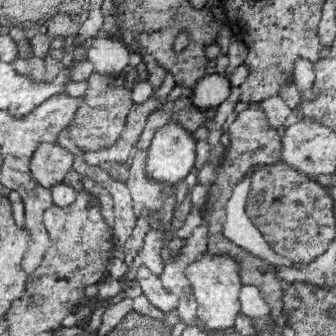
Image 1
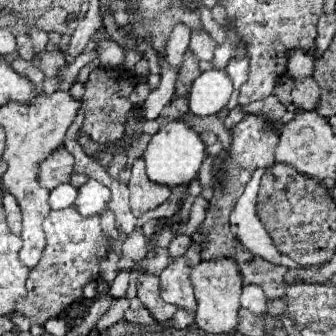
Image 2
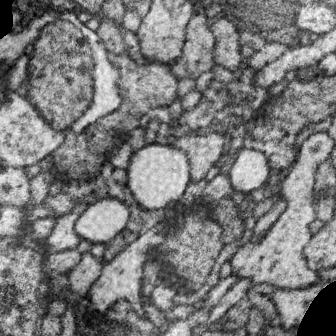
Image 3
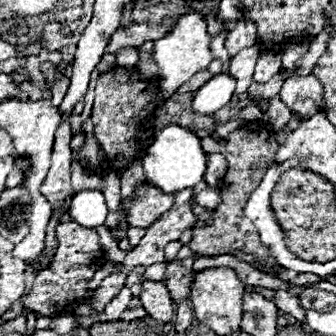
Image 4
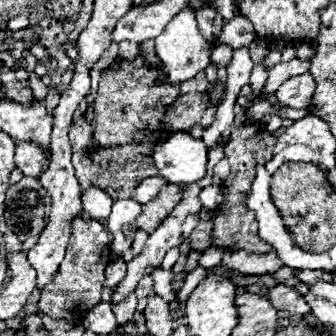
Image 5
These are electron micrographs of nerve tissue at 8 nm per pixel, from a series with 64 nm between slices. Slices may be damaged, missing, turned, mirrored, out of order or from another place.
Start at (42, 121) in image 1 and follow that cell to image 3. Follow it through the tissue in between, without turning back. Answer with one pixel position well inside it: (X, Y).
(276, 257)

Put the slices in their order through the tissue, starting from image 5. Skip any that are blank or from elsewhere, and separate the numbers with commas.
5, 4, 3, 2, 1

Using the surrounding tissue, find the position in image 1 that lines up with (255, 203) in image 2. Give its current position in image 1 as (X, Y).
(251, 205)

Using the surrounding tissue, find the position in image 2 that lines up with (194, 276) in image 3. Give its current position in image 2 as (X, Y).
(106, 83)

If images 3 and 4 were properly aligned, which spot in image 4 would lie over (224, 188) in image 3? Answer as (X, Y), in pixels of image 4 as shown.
(104, 183)

